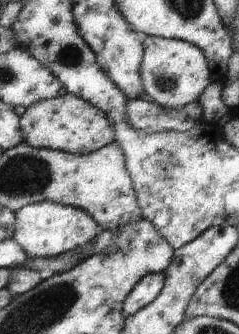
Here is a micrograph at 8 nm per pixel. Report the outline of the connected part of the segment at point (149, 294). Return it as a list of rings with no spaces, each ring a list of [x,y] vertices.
[[[163,273],[147,274],[141,278],[123,300],[123,316],[131,316],[147,304],[151,304],[159,296],[164,282]]]

